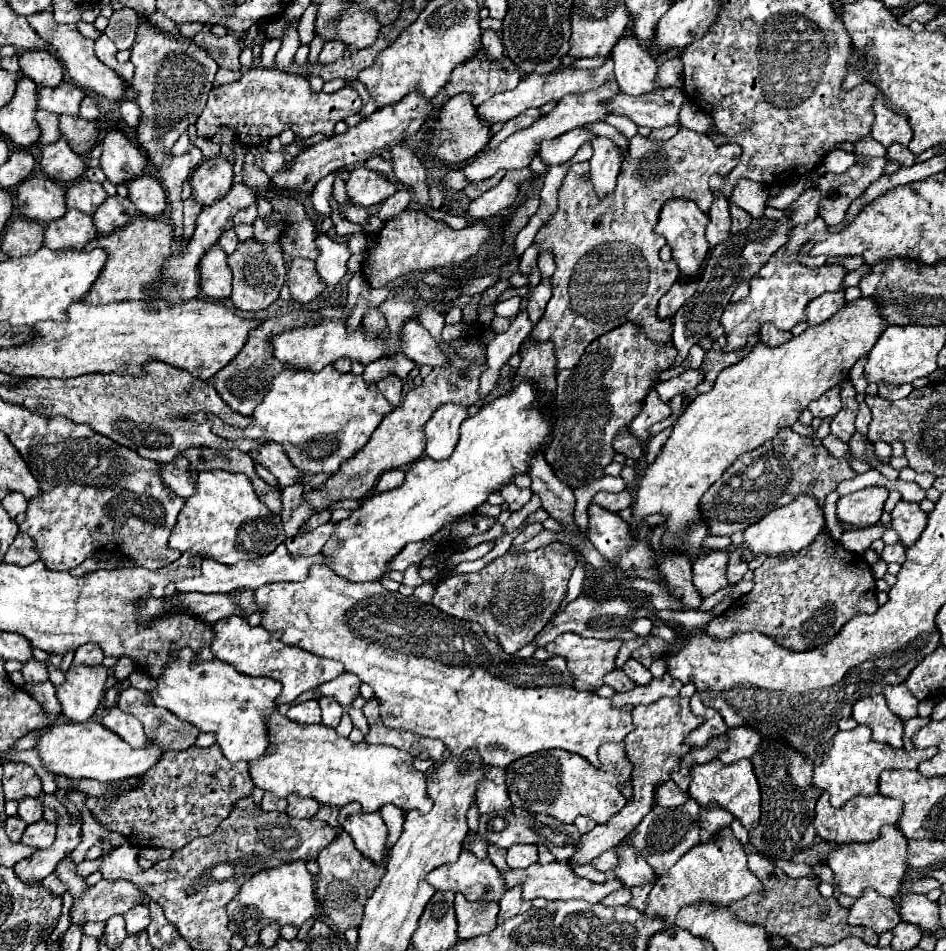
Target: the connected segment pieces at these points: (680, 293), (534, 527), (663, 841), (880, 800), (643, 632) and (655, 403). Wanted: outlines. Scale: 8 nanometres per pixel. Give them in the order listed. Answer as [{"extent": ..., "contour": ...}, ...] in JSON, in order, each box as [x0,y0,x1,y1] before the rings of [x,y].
[{"extent":[658,278,698,318],"contour":[[[698,278],[688,282],[674,282],[674,286],[662,296],[658,304],[658,318],[668,318],[678,312],[678,308],[696,292]]]},{"extent":[512,524,542,546],"contour":[[[528,524],[528,526],[520,532],[520,536],[516,536],[516,538],[514,538],[512,546],[520,546],[520,544],[524,544],[524,542],[532,540],[538,532],[542,532],[542,524]]]},{"extent":[632,798,700,876],"contour":[[[690,798],[686,804],[676,808],[652,808],[636,826],[636,832],[632,834],[632,844],[648,860],[648,864],[654,868],[658,876],[664,876],[664,872],[668,872],[668,868],[672,868],[676,860],[680,860],[684,852],[688,852],[688,848],[700,842],[698,814],[700,806]]]},{"extent":[814,792,902,844],"contour":[[[824,792],[816,802],[814,828],[822,840],[836,842],[836,844],[876,840],[876,836],[880,834],[880,828],[884,824],[896,824],[896,820],[900,818],[900,806],[902,804],[896,798],[886,798],[882,794],[874,794],[874,796],[854,796],[844,806],[832,808],[828,802],[828,794]]]},{"extent":[628,618,653,636],"contour":[[[638,618],[632,622],[628,627],[630,631],[633,631],[638,636],[647,636],[650,634],[653,623],[648,618]]]},{"extent":[630,388,672,442],"contour":[[[652,388],[652,390],[648,392],[648,396],[644,398],[644,402],[642,402],[640,414],[630,422],[630,430],[632,430],[642,442],[648,442],[648,438],[650,438],[650,436],[648,436],[648,428],[650,428],[652,424],[668,418],[670,414],[672,414],[670,404],[664,402],[664,400],[658,396],[658,392]]]}]

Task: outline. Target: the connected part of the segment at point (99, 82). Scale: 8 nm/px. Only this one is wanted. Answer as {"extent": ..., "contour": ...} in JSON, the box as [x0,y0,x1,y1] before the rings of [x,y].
{"extent":[26,8,124,100],"contour":[[[46,8],[46,10],[42,10],[42,12],[36,12],[36,14],[32,14],[32,16],[26,16],[26,20],[28,20],[28,24],[34,28],[34,32],[36,32],[42,40],[46,40],[48,44],[54,46],[54,50],[58,52],[58,56],[60,56],[62,62],[66,64],[66,70],[68,70],[70,78],[72,78],[78,86],[90,88],[90,90],[94,90],[94,92],[98,92],[98,94],[102,94],[102,96],[106,96],[106,98],[112,98],[112,100],[120,100],[120,92],[124,92],[124,82],[120,80],[120,76],[116,76],[116,72],[108,70],[106,64],[102,64],[102,62],[96,58],[96,54],[94,54],[94,40],[84,38],[84,36],[78,32],[76,24],[58,24],[58,22],[54,22],[54,18],[52,18],[52,8]]]}

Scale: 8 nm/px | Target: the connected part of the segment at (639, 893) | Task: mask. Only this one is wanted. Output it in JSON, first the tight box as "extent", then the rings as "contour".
{"extent":[630,880,656,912],"contour":[[[650,880],[650,882],[644,884],[644,886],[636,886],[636,888],[632,888],[632,900],[630,900],[630,906],[632,906],[632,908],[638,908],[640,912],[646,908],[648,892],[652,890],[654,882],[656,882],[656,880]]]}

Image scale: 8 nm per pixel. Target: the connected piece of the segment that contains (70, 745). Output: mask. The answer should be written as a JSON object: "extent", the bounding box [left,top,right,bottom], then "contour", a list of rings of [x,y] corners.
{"extent":[34,720,162,782],"contour":[[[86,720],[82,724],[68,722],[68,724],[46,726],[40,732],[34,750],[38,750],[38,756],[42,758],[42,764],[50,774],[74,780],[94,778],[98,782],[116,782],[130,776],[144,776],[144,772],[152,768],[152,764],[156,764],[156,760],[160,760],[162,754],[162,750],[156,748],[156,744],[152,744],[152,748],[138,748],[138,750],[130,748],[130,744],[124,744],[120,736],[108,732],[96,720]]]}

